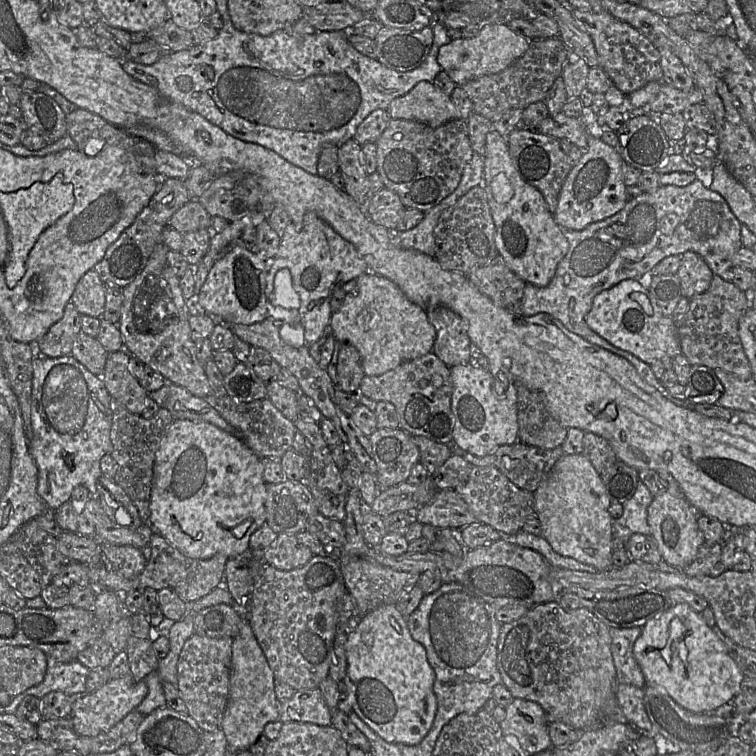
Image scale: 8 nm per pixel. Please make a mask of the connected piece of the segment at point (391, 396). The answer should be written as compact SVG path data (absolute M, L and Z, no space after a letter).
M434 352L406 361L384 374L365 375L358 392L376 402L391 402L399 415L400 428L411 436L424 436L450 446L454 444L451 369Z

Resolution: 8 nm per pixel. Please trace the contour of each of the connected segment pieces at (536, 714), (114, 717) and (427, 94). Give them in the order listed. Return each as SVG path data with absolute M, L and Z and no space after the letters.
M514 698L505 711L505 719L500 722L502 736L515 737L531 755L553 747L545 712L538 703Z
M131 675L110 679L94 692L71 696L72 712L69 719L78 734L95 737L102 732L108 731L129 713L136 710L147 692L148 687L143 679L136 679Z
M428 81L417 83L407 94L395 98L387 111L394 119L418 121L434 127L459 118L450 96Z

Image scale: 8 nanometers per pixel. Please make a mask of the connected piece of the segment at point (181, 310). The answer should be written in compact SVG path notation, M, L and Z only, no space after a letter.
M159 241L143 271L134 281L123 288L121 318L117 326L122 335L124 347L133 354L133 358L163 375L167 382L182 386L193 395L200 398L222 396L211 385L203 365L197 358L196 346L191 337L189 324L191 312L183 296L180 277L176 274L176 270L168 264L168 251L170 249Z

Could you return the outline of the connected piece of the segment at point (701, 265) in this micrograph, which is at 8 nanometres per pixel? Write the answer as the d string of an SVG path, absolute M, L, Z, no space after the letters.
M686 251L681 255L676 275L680 280L683 296L691 299L708 290L714 273L699 254Z

